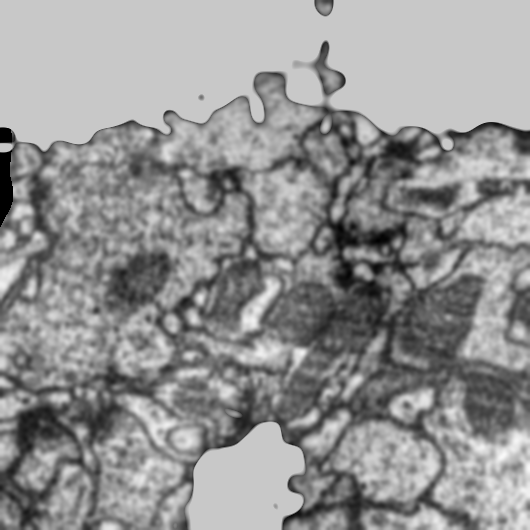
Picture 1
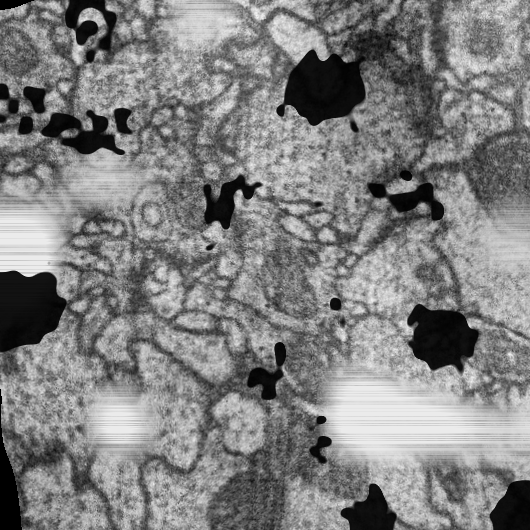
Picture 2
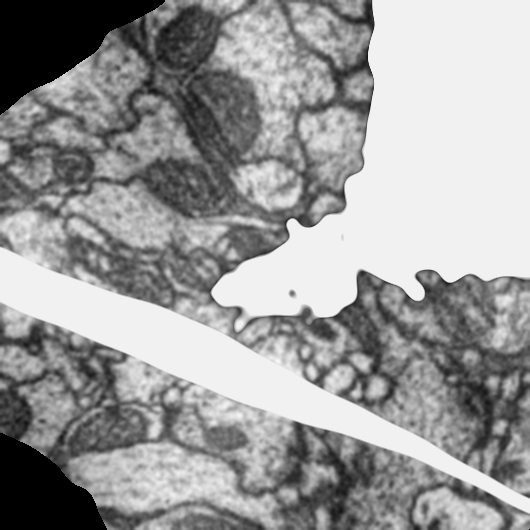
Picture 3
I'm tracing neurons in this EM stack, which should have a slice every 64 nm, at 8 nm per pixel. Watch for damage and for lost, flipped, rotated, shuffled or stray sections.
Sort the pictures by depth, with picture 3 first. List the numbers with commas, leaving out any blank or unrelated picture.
3, 2, 1

